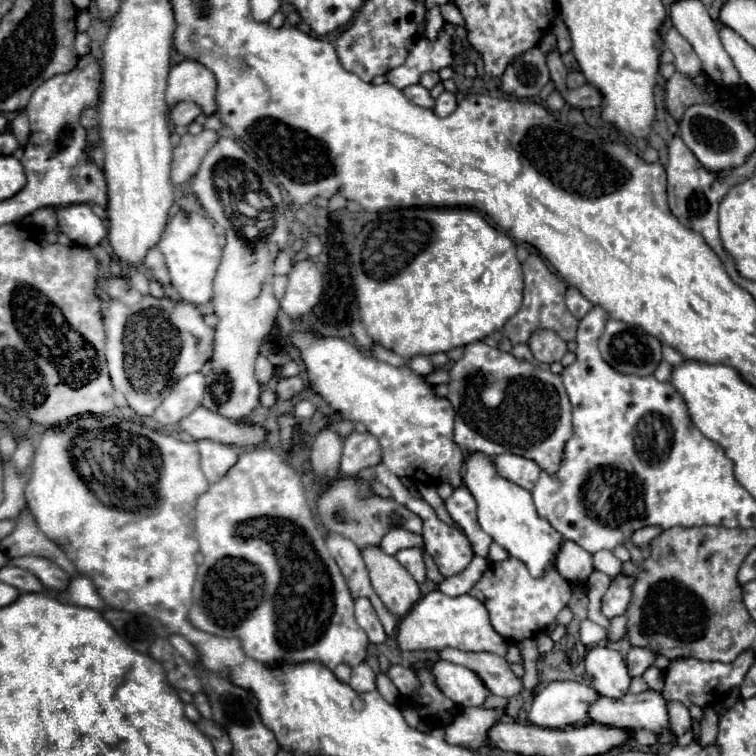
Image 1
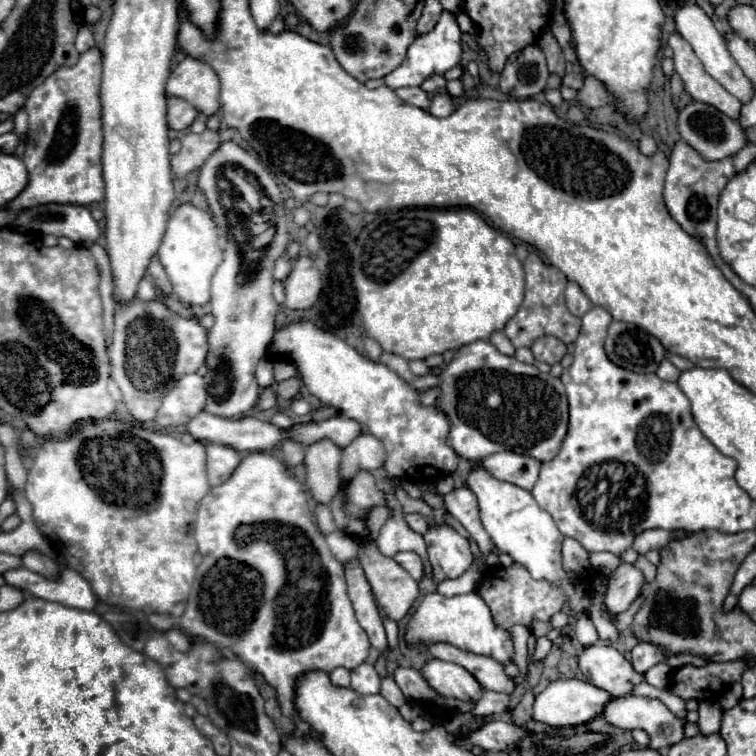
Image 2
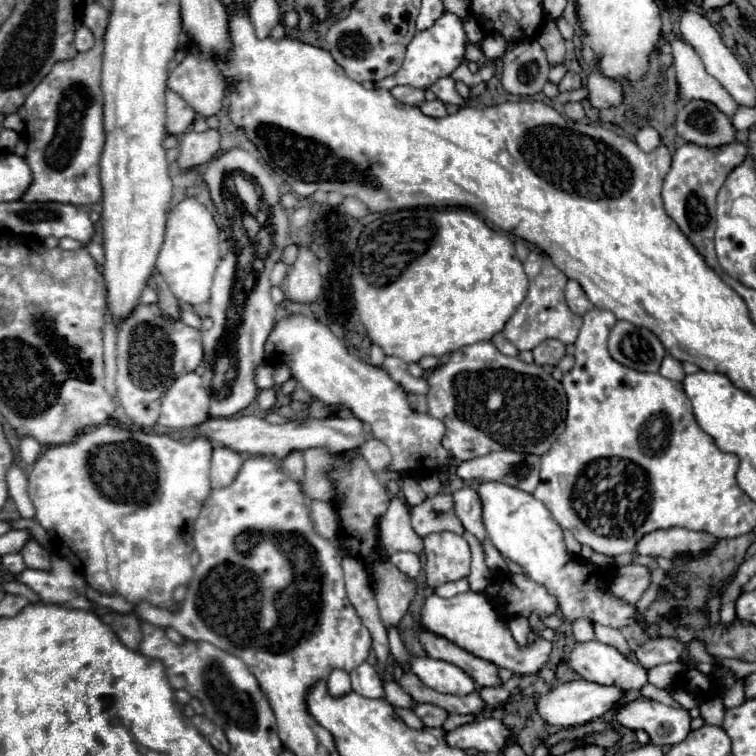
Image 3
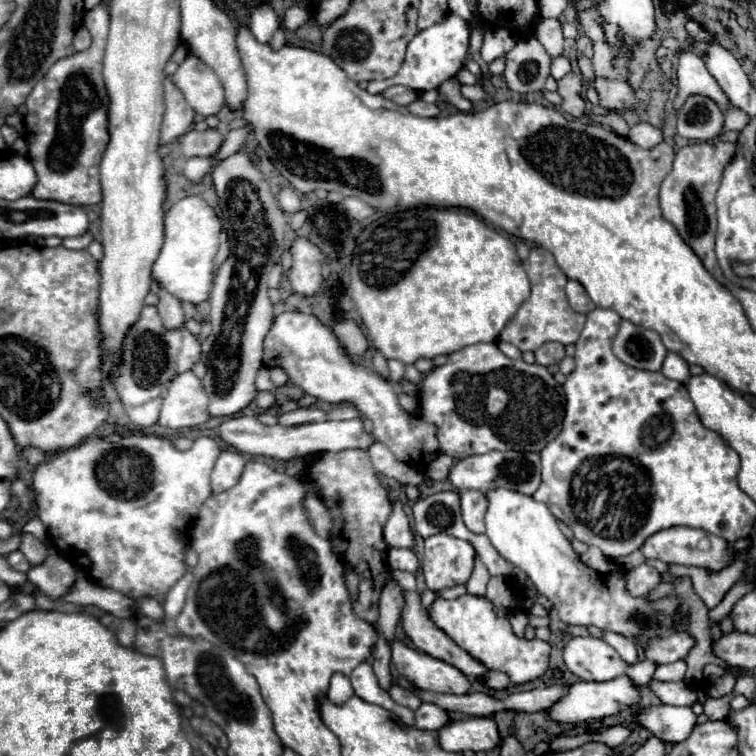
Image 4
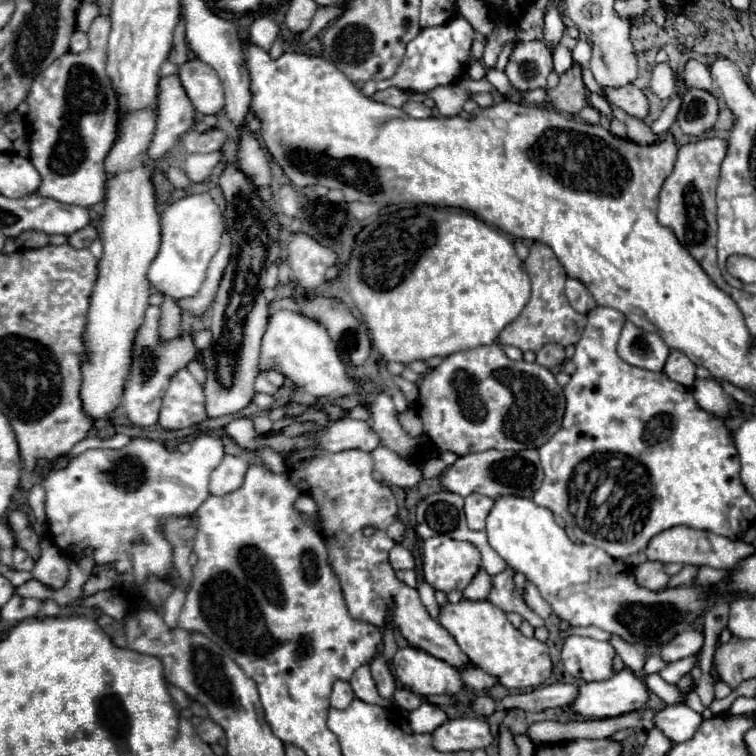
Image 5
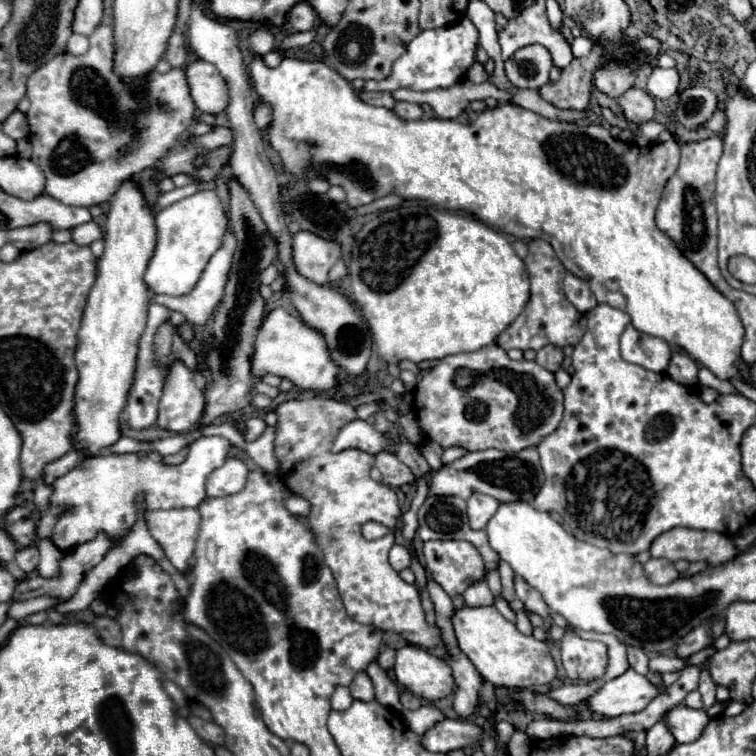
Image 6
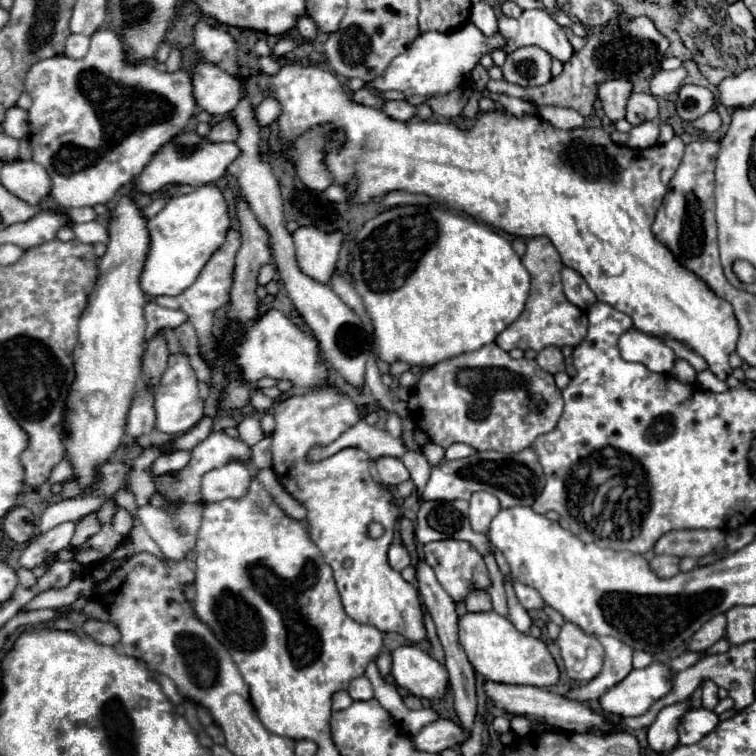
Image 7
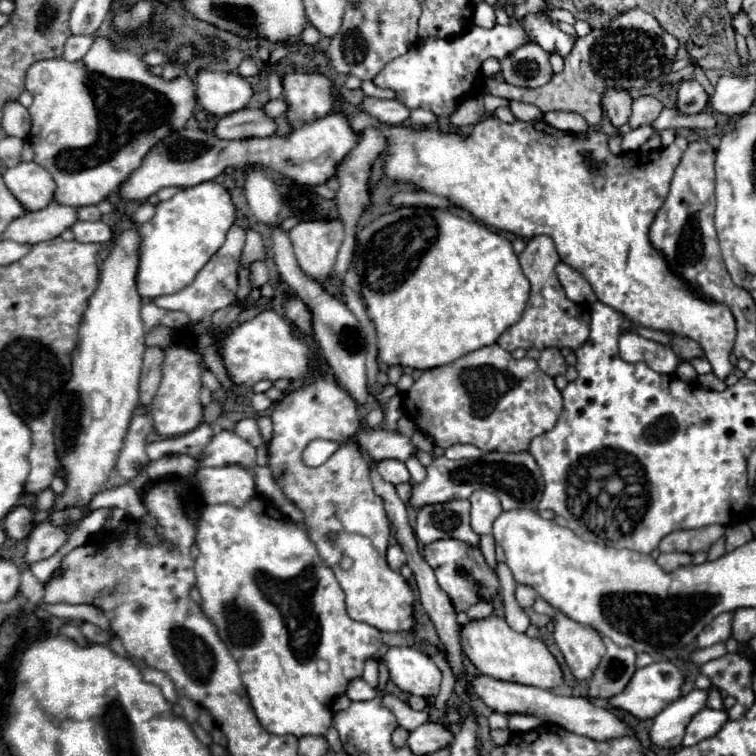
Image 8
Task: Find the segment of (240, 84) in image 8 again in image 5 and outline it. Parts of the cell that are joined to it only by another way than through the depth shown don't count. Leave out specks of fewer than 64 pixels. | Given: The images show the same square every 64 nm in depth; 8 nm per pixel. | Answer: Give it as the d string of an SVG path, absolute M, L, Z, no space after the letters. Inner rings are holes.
M194 58L180 66L178 76L200 114L218 114L224 108L224 88L212 66Z

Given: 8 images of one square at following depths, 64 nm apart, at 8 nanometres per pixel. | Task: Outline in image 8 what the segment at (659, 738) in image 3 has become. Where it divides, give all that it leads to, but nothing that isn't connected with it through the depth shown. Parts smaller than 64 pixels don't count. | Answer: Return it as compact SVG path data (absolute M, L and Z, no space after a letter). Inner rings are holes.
M704 708L702 712L698 712L692 722L686 728L686 736L682 746L694 746L700 740L710 738L710 732L718 732L728 720L728 712L726 710L712 710L712 708Z

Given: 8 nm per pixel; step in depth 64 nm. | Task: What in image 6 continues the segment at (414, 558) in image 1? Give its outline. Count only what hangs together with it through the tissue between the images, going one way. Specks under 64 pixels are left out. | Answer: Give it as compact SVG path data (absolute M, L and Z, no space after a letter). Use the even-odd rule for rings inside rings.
M394 544L392 546L392 550L390 550L390 564L392 564L392 568L396 572L408 568L410 566L410 560L412 558L410 558L410 552L408 552L406 546L400 546L400 544Z

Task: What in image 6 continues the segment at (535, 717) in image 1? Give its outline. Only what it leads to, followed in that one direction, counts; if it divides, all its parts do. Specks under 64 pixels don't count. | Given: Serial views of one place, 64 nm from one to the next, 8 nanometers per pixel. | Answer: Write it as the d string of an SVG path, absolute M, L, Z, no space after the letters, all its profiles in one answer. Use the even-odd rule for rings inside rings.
M630 668L624 672L624 676L618 676L616 680L604 684L586 704L590 710L612 718L644 710L658 694L660 688L656 684Z

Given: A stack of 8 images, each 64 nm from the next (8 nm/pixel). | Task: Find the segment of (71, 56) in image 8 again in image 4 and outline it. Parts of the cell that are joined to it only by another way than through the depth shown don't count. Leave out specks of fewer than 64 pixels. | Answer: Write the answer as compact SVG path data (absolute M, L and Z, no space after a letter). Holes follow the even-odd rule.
M82 26L82 28L78 28L76 34L74 34L74 50L76 50L76 52L82 52L82 50L86 50L88 46L90 46L90 32Z

